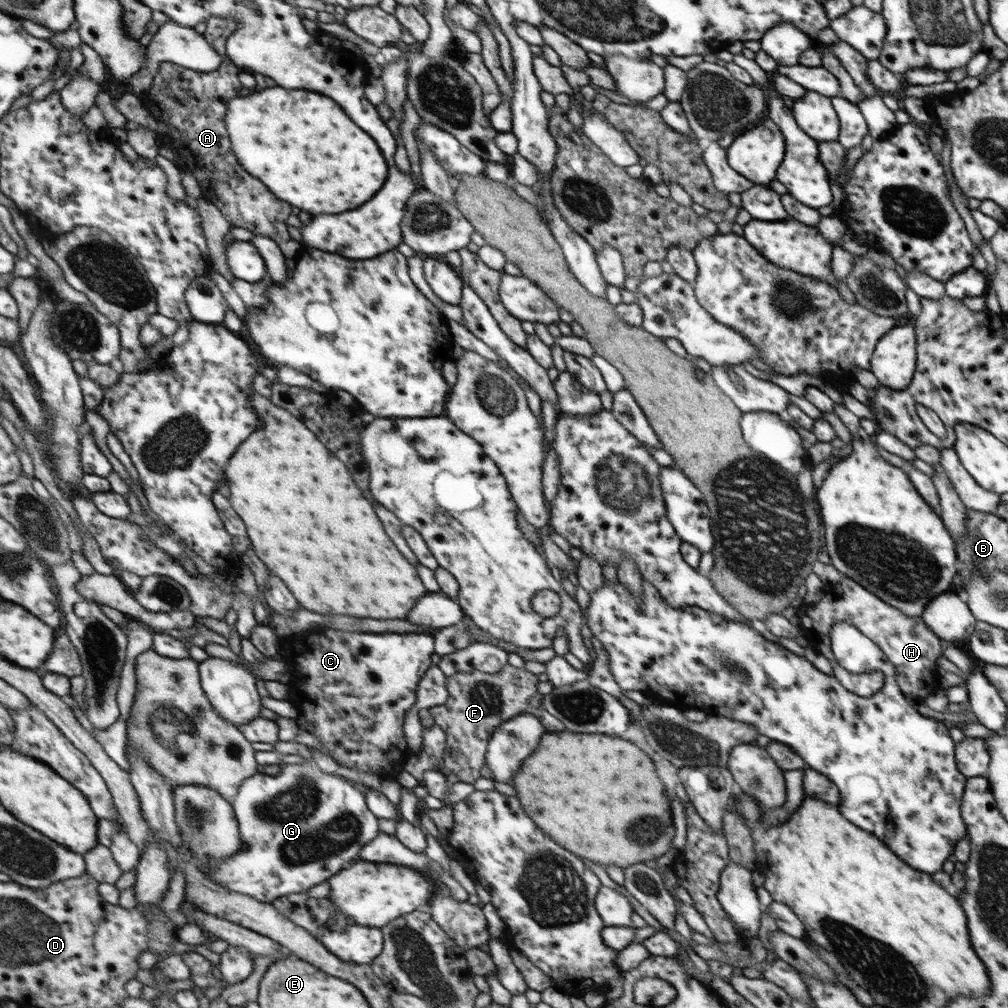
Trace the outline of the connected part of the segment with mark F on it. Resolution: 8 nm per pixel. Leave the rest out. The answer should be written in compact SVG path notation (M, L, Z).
M508 663L503 667L503 671L499 672L481 672L472 671L471 673L460 673L447 680L447 688L450 692L450 698L443 706L430 707L429 711L433 716L435 723L445 732L445 756L442 764L442 773L447 777L448 781L473 783L475 780L484 776L484 768L488 768L487 748L490 743L490 736L495 734L497 728L508 722L511 718L515 718L520 713L530 713L535 717L539 717L540 723L546 730L550 732L560 732L564 730L562 722L554 718L547 709L543 707L544 695L538 693L536 689L538 678L536 675L530 674L529 671L520 668L514 668Z

